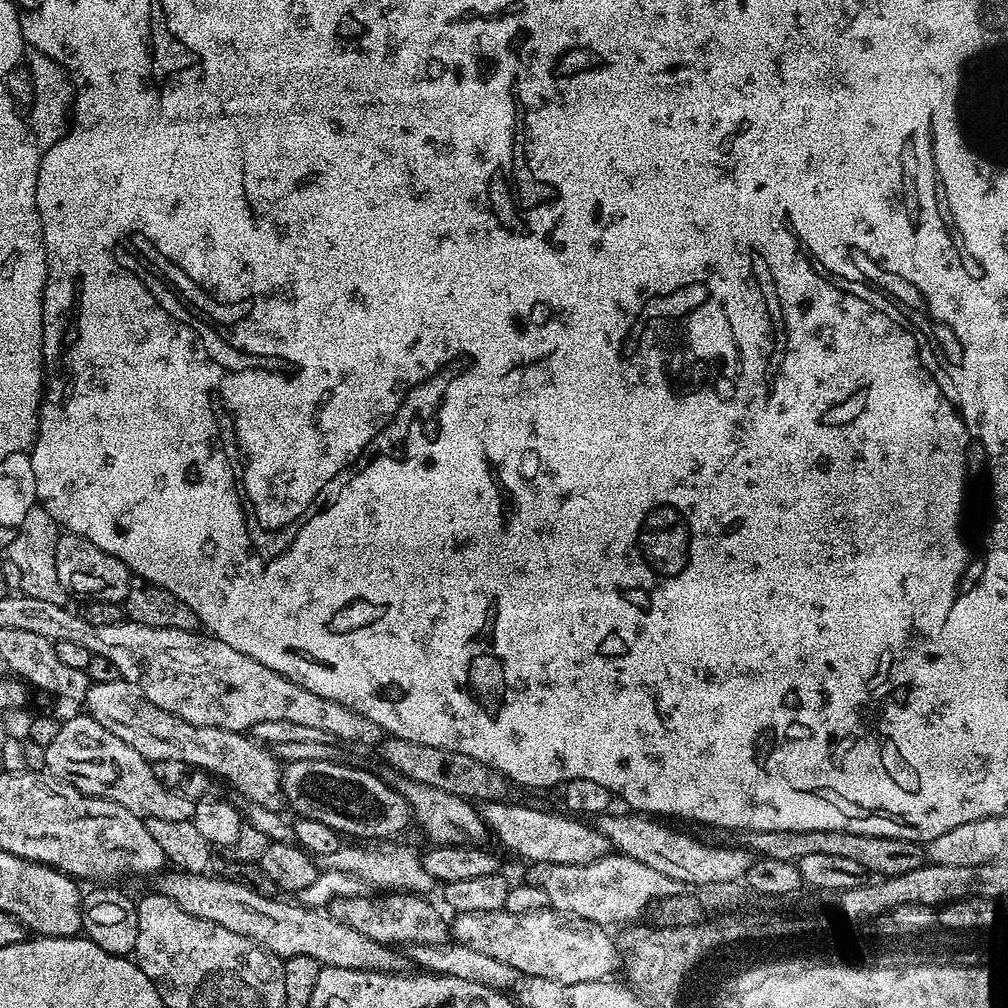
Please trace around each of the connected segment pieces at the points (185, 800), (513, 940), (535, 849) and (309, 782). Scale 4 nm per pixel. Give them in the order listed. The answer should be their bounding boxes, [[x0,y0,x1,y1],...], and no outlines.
[[44,715,196,822],[450,910,622,983],[478,799,610,864],[280,760,412,842]]

